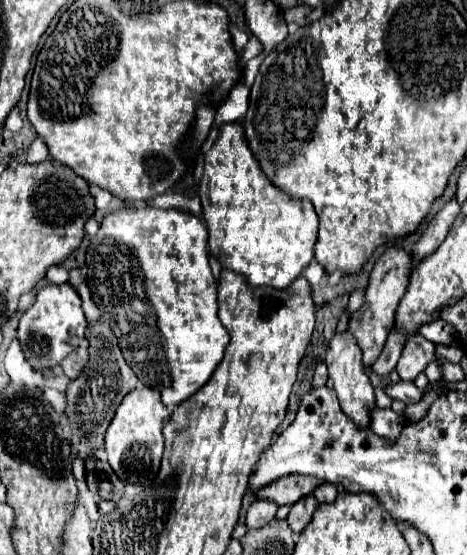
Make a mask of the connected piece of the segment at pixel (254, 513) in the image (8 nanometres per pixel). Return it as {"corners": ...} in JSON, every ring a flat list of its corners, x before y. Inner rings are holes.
{"corners":[[255,500,245,516,245,526,247,528,263,528,271,518,275,518,277,504,269,500]]}

